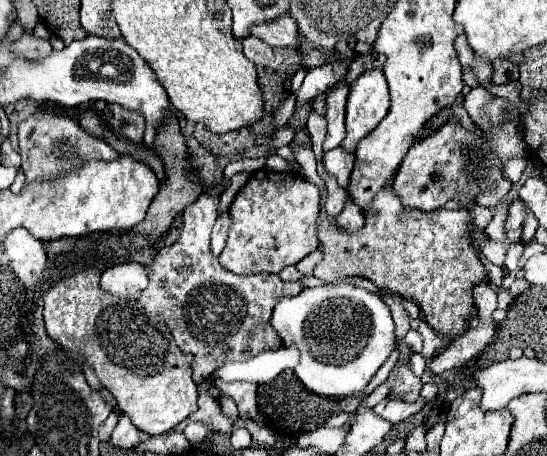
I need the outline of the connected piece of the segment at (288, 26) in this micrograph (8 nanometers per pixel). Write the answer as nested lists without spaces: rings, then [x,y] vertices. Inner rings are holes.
[[[279,16],[277,20],[265,22],[265,24],[255,24],[253,26],[253,36],[265,40],[269,46],[277,48],[299,48],[297,40],[297,24],[295,20],[287,16]]]

